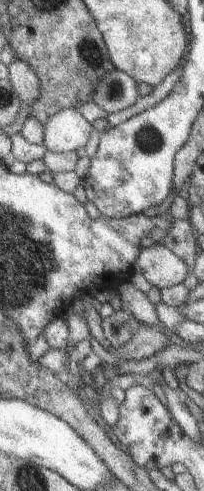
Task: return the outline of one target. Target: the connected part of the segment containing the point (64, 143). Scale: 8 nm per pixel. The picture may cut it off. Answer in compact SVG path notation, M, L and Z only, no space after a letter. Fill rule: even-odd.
M65 108L46 119L41 144L46 151L76 152L85 147L90 129L92 125L77 110Z

